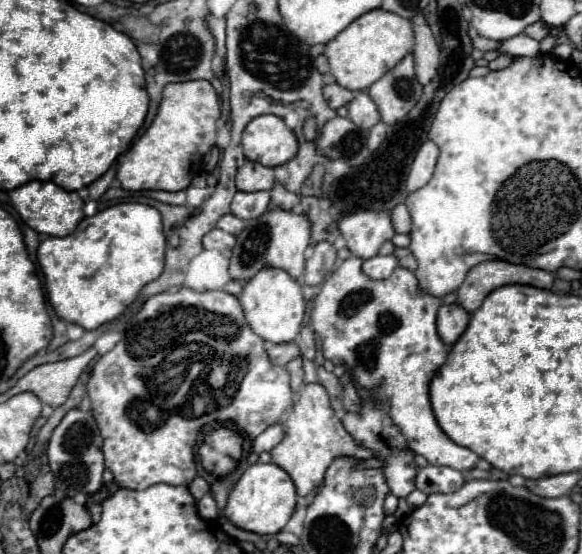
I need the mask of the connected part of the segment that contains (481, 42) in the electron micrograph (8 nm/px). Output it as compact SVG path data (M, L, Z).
M476 37L476 39L472 39L472 43L474 43L474 49L480 49L480 51L492 51L502 45L502 41L492 41L486 37Z

